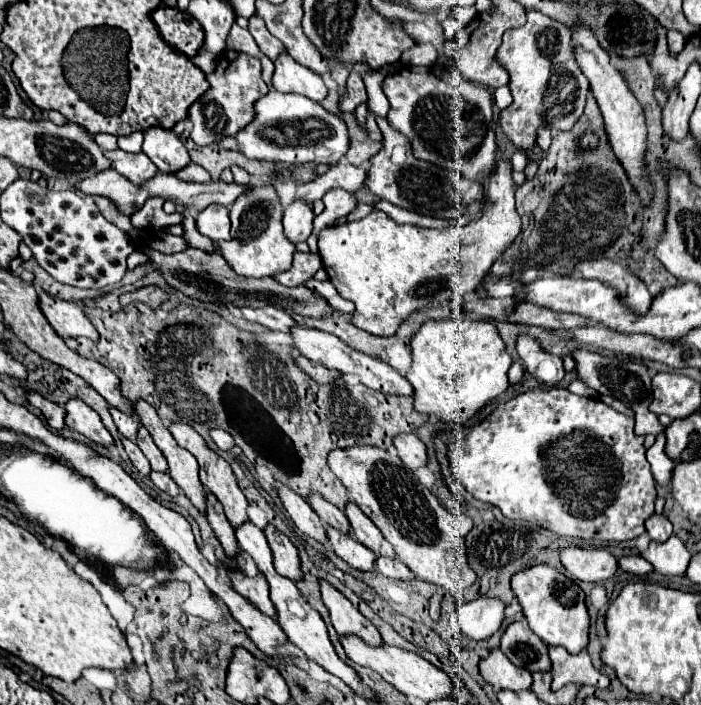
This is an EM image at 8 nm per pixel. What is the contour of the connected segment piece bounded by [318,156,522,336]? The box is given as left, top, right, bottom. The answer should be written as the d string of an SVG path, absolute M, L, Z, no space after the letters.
M500 156L498 166L492 172L486 188L486 202L480 212L480 218L472 220L466 226L452 228L448 232L420 228L412 224L396 224L382 210L372 210L368 216L356 222L334 224L330 228L320 230L318 234L318 250L324 264L324 270L330 276L330 282L336 286L342 298L352 300L356 304L356 312L360 316L352 316L352 322L376 336L392 336L396 328L408 318L412 312L422 310L434 302L454 302L462 300L466 294L476 292L482 280L488 276L492 264L504 254L504 250L518 238L522 230L522 218L514 208L514 180L510 164Z

